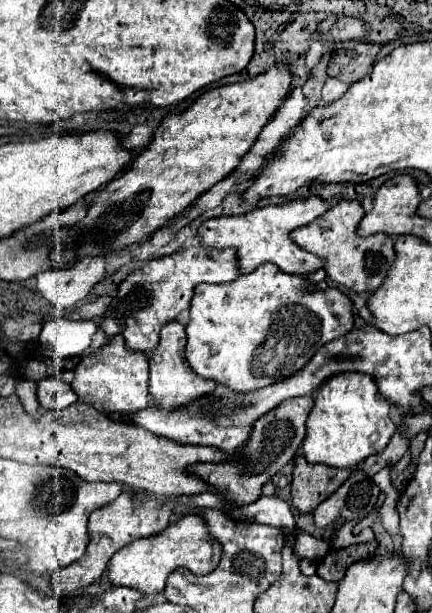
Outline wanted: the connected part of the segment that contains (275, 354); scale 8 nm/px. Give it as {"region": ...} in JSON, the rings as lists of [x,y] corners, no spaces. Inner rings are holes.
{"region":[[[262,263],[258,269],[254,269],[252,273],[248,275],[240,275],[238,279],[226,283],[226,285],[210,285],[210,283],[202,283],[202,285],[196,285],[194,289],[194,297],[192,297],[192,303],[190,303],[190,321],[186,325],[186,337],[188,337],[188,343],[186,343],[186,361],[188,365],[192,367],[194,373],[198,373],[200,377],[204,379],[214,379],[216,383],[220,385],[226,385],[228,389],[236,391],[236,393],[250,393],[250,391],[256,391],[256,389],[262,389],[262,387],[268,387],[280,379],[286,379],[286,377],[292,377],[294,373],[298,373],[300,369],[304,369],[304,365],[310,361],[310,357],[326,343],[342,337],[344,333],[348,333],[354,325],[354,315],[352,315],[352,303],[350,299],[338,291],[338,289],[324,289],[324,291],[312,291],[312,293],[306,293],[302,289],[302,285],[306,285],[306,281],[302,279],[302,275],[292,275],[292,273],[282,273],[276,265],[270,265],[270,263]]]}

